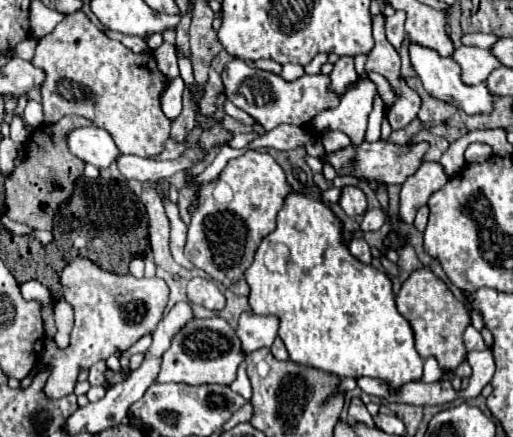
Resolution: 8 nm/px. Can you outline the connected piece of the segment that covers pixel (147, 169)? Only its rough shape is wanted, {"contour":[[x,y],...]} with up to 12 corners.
{"contour":[[201,148],[177,160],[121,154],[125,180],[161,180],[203,158]]}

